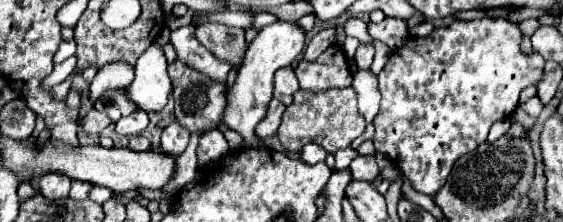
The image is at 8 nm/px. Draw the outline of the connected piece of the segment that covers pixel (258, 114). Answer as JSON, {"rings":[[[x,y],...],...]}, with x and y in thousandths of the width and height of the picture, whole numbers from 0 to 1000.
{"rings":[[[492,86],[481,113],[471,113],[456,167],[442,194],[432,302],[421,320],[421,365],[403,437],[403,482],[393,536],[396,581],[414,581],[432,608],[435,662],[467,662],[467,635],[453,608],[453,563],[471,527],[474,464],[485,437],[485,329],[499,302],[513,302],[524,257],[542,221],[545,140],[528,113],[524,95],[499,95]]]}

